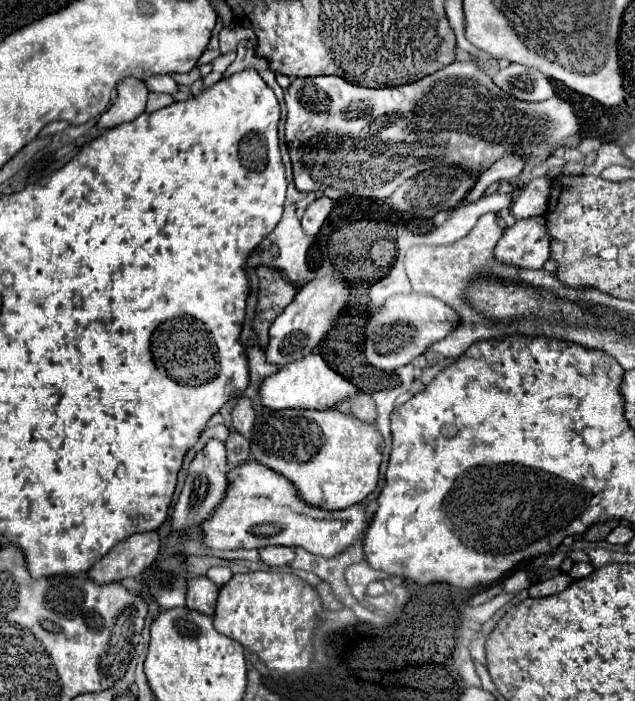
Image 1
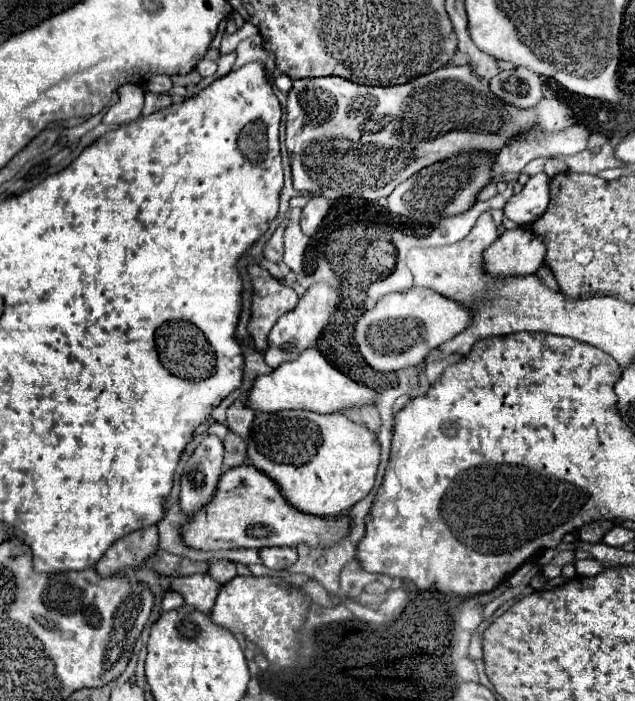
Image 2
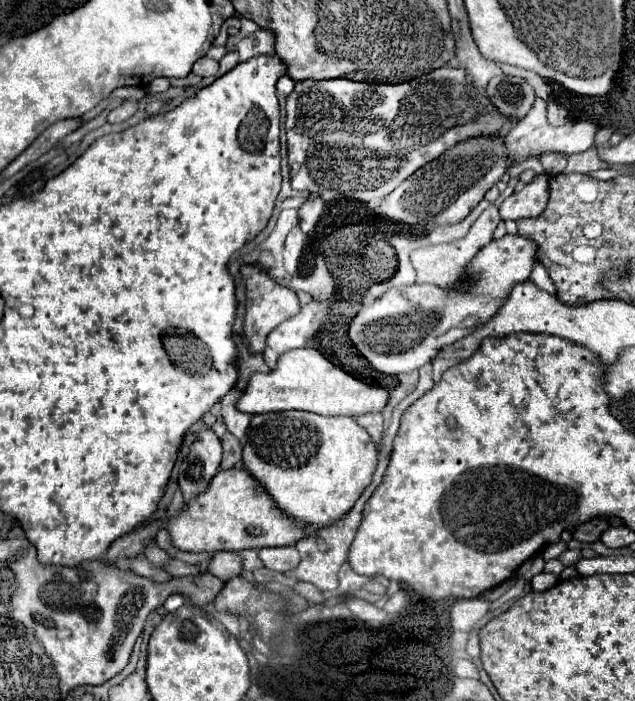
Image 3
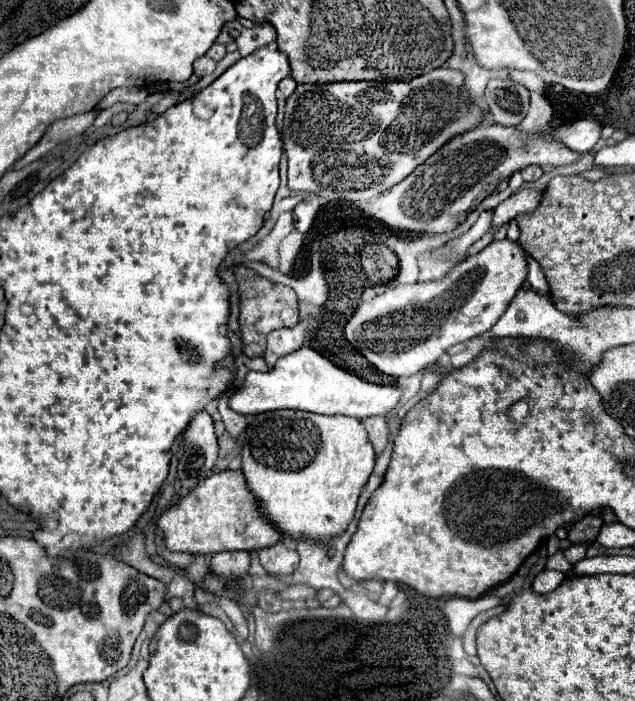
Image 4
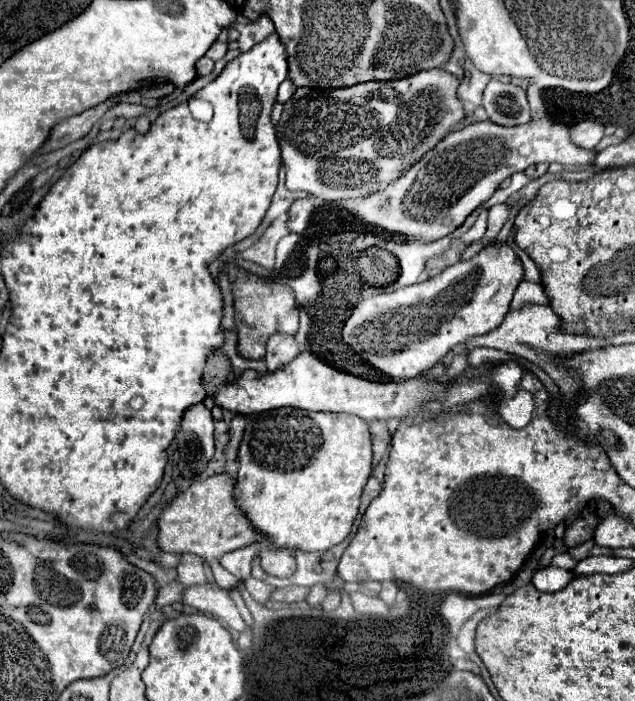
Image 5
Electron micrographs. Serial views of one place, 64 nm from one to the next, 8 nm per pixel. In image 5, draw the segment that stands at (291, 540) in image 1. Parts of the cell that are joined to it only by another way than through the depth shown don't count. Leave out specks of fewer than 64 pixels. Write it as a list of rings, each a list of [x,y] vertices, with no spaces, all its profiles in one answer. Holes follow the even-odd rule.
[[[214,474],[206,480],[198,480],[188,490],[180,492],[158,518],[158,548],[172,554],[190,552],[200,556],[210,564],[214,578],[222,588],[234,588],[238,584],[238,579],[220,566],[222,554],[260,540],[260,532],[248,524],[234,502],[234,482],[236,480],[228,474]]]

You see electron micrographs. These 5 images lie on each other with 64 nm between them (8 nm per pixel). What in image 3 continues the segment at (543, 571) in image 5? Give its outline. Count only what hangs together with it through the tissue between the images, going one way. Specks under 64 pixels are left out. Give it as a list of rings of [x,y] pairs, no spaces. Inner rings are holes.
[[[540,572],[540,574],[534,576],[534,580],[532,580],[532,590],[536,590],[536,592],[544,592],[544,590],[552,588],[556,582],[558,582],[558,576],[556,576],[556,574]]]

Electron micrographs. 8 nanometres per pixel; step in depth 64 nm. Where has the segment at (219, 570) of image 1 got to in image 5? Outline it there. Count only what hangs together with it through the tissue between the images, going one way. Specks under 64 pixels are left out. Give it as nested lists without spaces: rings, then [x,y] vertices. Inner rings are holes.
[[[276,408],[250,414],[246,420],[234,496],[264,538],[220,558],[220,564],[240,580],[250,576],[252,558],[266,548],[322,552],[340,544],[352,530],[360,494],[372,472],[370,430],[358,416]]]

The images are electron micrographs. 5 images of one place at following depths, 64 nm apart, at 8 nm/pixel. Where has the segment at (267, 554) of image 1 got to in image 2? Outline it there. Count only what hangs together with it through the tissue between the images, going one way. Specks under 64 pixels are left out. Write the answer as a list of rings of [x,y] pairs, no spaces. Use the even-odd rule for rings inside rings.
[[[262,548],[260,558],[266,568],[286,570],[298,560],[298,552],[296,548]]]

